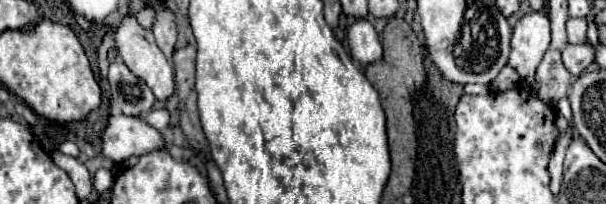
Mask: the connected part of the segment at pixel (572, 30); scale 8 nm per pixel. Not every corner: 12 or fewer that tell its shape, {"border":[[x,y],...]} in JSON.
{"border":[[567,20],[569,44],[587,40],[587,20]]}

